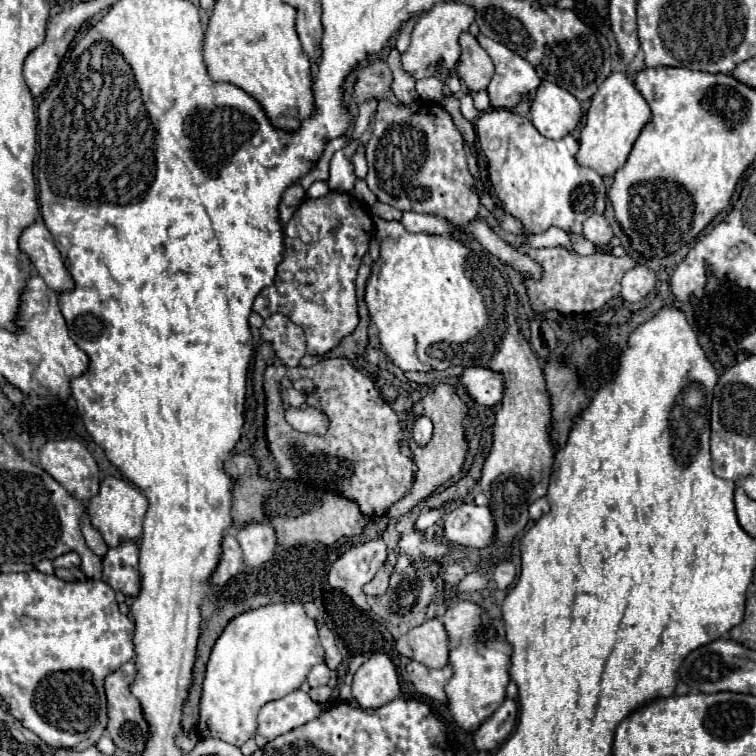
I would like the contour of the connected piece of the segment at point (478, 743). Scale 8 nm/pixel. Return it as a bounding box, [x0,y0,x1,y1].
[473,698,517,750]

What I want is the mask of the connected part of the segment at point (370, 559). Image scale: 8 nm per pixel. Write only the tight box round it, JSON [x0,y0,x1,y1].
[327,538,387,610]

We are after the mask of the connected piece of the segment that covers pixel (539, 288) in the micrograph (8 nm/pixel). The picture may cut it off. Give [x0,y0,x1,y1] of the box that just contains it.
[519,246,637,314]

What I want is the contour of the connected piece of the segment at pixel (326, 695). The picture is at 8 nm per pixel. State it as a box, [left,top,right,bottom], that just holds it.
[309,686,333,704]

